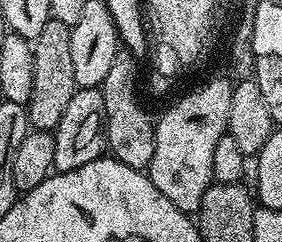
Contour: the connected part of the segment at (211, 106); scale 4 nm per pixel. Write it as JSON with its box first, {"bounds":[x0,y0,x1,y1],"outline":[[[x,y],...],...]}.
{"bounds":[149,78,233,214],"outline":[[[228,78],[208,80],[196,92],[180,95],[175,105],[155,124],[155,145],[149,175],[153,186],[188,214],[198,213],[201,198],[212,184],[213,150],[225,134],[229,122],[229,98],[233,87]]]}

